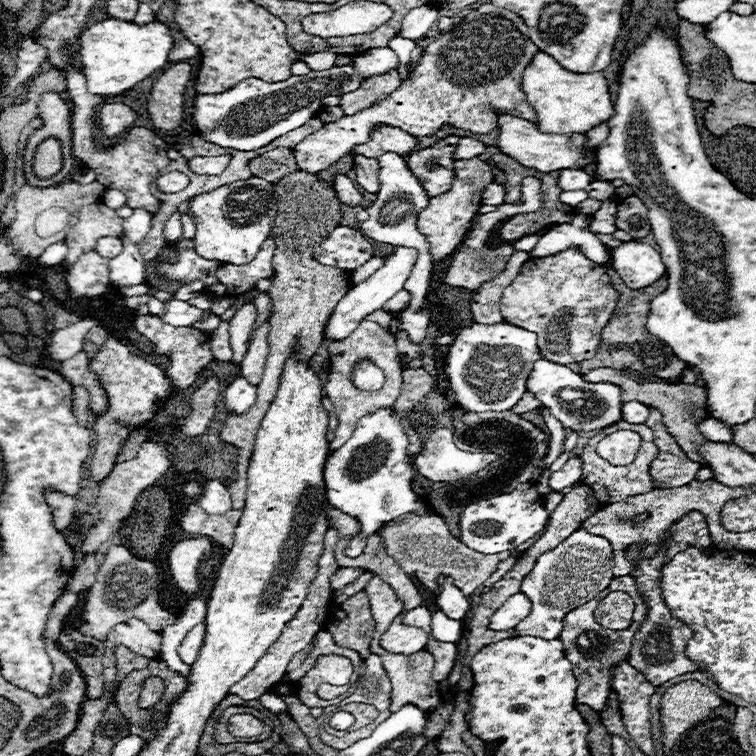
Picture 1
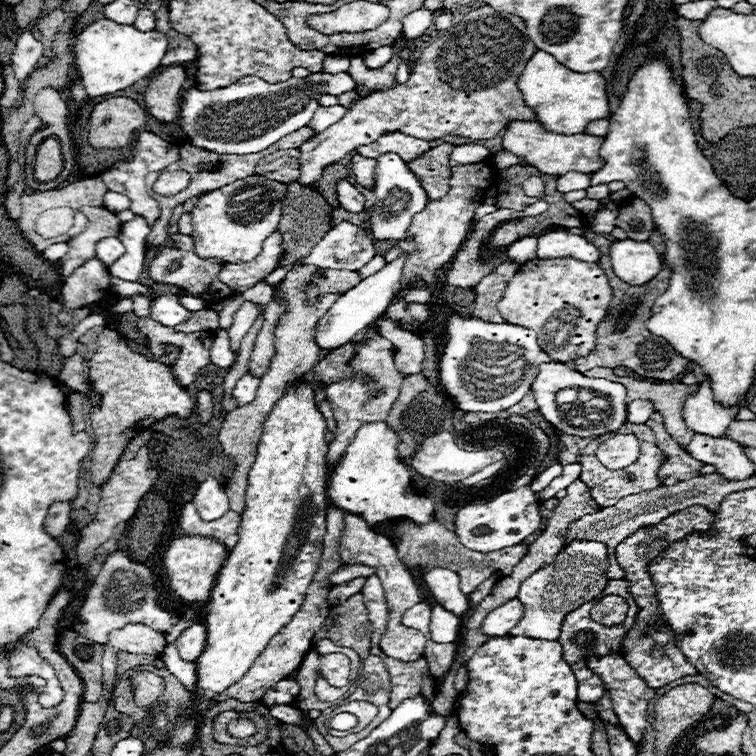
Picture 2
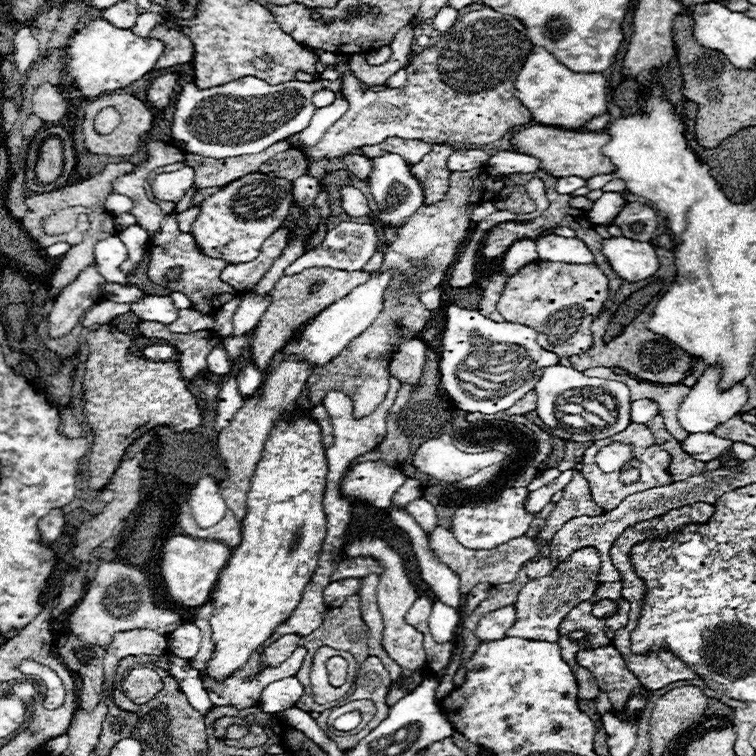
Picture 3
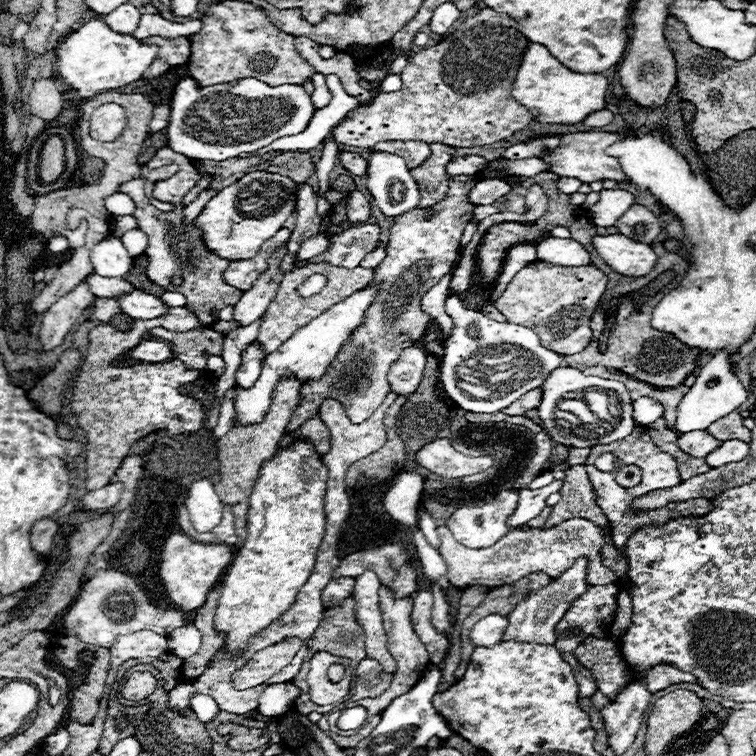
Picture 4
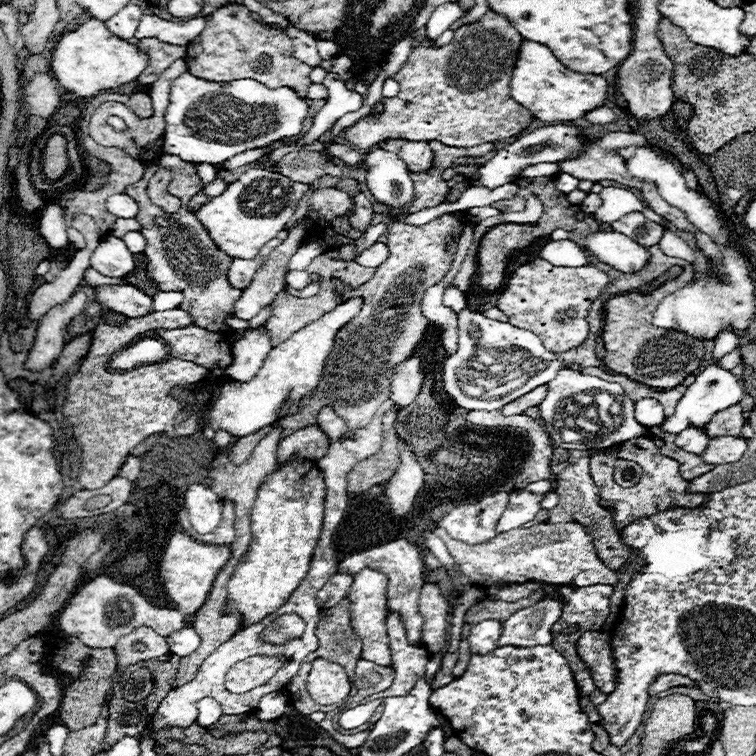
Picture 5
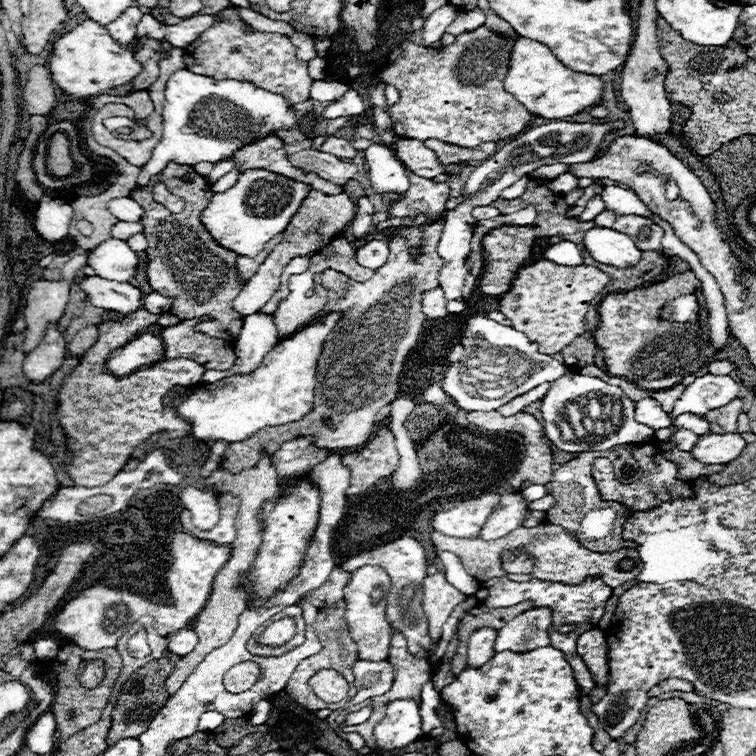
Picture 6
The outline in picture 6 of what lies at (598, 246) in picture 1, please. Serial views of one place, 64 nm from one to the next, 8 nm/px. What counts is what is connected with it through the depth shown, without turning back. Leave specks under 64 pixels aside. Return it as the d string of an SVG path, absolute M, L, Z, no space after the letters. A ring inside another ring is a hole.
M562 240L558 244L552 244L544 252L544 258L554 262L554 264L564 264L564 266L580 266L584 262L582 260L582 252L570 240Z

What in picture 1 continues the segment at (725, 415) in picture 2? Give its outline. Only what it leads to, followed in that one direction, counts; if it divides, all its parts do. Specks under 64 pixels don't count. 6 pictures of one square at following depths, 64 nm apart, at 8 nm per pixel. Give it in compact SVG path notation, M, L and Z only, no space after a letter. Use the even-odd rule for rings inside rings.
M708 416L704 422L700 422L700 430L712 442L724 442L724 444L732 444L734 442L732 432L720 420L714 420L712 416Z

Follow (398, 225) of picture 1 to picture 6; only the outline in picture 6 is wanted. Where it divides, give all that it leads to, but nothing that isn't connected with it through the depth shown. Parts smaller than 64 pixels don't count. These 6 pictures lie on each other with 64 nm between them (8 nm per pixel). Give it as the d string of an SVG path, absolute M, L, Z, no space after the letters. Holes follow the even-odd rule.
M370 144L364 150L364 158L370 186L376 194L394 194L396 198L406 194L410 180L406 176L404 164L384 144Z

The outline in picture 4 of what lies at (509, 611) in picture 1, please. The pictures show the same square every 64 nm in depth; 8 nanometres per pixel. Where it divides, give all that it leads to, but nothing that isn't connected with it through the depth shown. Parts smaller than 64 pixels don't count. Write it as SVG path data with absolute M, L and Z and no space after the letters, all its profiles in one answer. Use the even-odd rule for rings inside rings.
M490 614L490 616L482 618L480 622L476 622L470 636L476 646L492 646L502 640L502 634L506 628L508 628L508 614L506 616Z

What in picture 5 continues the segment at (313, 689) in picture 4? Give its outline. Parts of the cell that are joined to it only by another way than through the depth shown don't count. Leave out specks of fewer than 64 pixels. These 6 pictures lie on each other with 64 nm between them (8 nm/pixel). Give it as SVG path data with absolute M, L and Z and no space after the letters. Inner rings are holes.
M316 660L308 676L308 692L312 700L322 706L338 704L346 700L350 692L350 678L340 664L330 660Z

